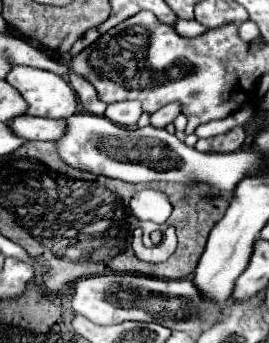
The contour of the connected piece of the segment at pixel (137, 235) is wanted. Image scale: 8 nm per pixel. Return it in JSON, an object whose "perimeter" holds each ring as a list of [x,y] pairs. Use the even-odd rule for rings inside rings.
{"perimeter":[[[173,226],[166,228],[161,243],[155,245],[155,247],[145,247],[143,245],[141,228],[134,229],[132,236],[132,247],[135,249],[135,255],[141,261],[149,261],[149,263],[161,263],[161,261],[165,261],[177,247],[177,236]]]}

